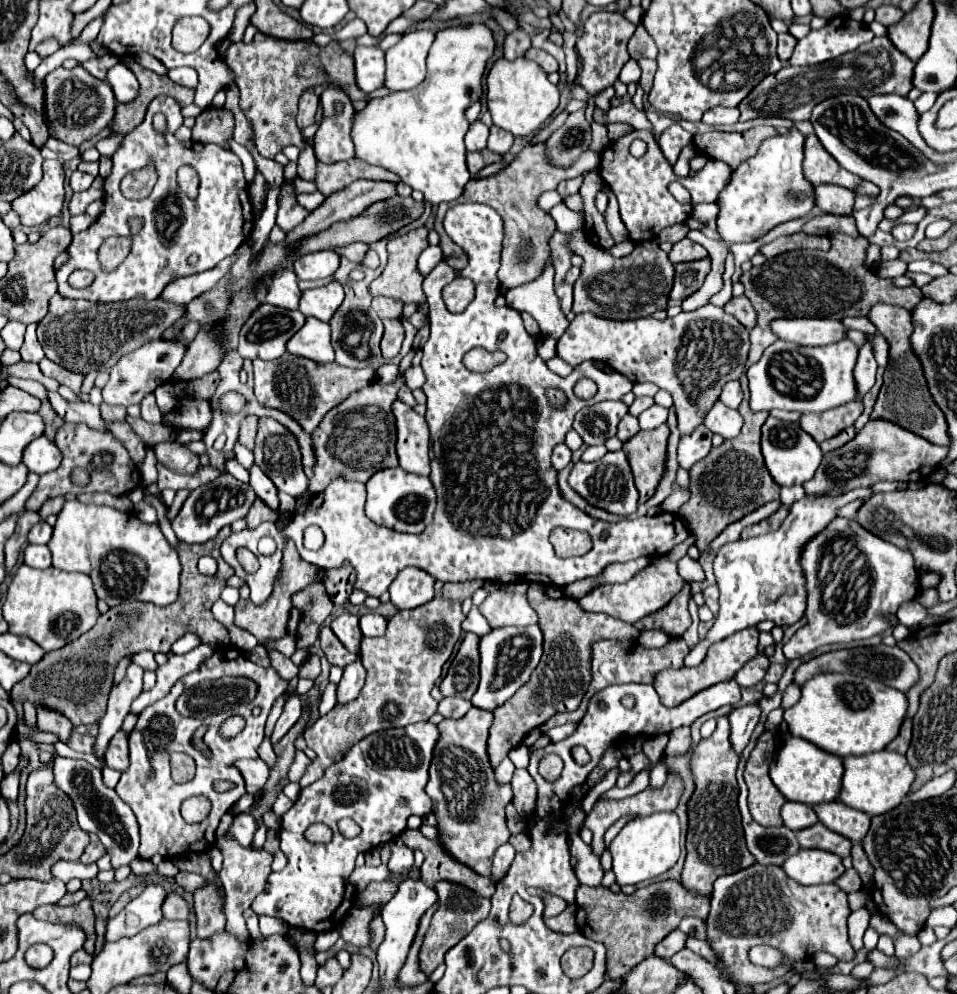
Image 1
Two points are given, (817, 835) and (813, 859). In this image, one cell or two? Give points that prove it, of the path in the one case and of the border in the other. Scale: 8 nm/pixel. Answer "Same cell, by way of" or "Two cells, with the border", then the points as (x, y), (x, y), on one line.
Two cells, with the border (800, 849), (820, 849), (823, 851), (834, 853), (835, 855), (838, 855), (840, 856), (840, 858), (843, 859)

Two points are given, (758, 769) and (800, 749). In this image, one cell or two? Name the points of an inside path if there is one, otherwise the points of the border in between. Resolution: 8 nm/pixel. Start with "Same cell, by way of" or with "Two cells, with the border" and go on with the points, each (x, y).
Two cells, with the border (779, 746), (777, 753), (775, 753), (775, 758), (770, 764), (769, 773), (772, 782), (774, 782), (776, 788), (780, 790), (782, 796), (787, 801)

